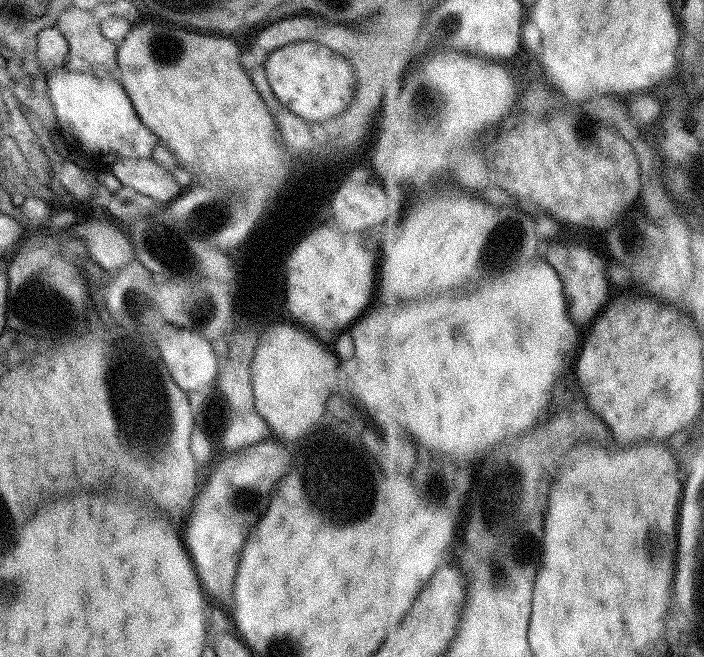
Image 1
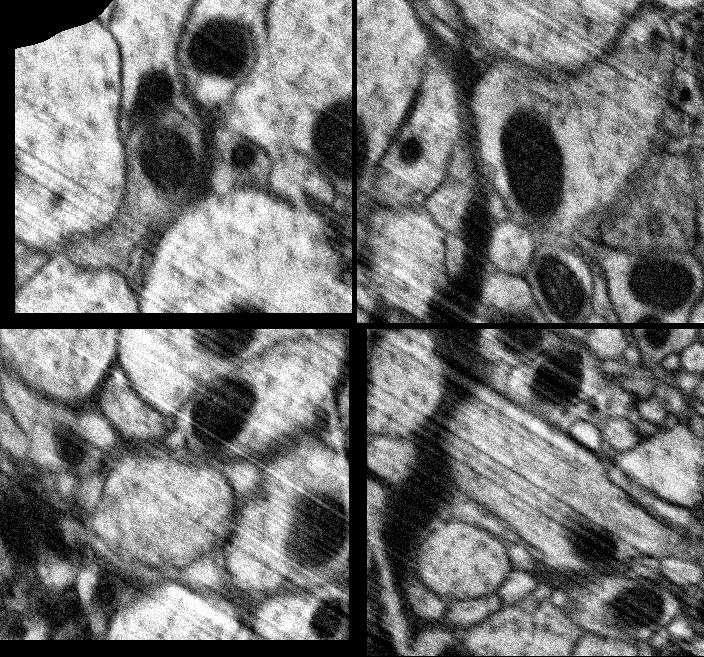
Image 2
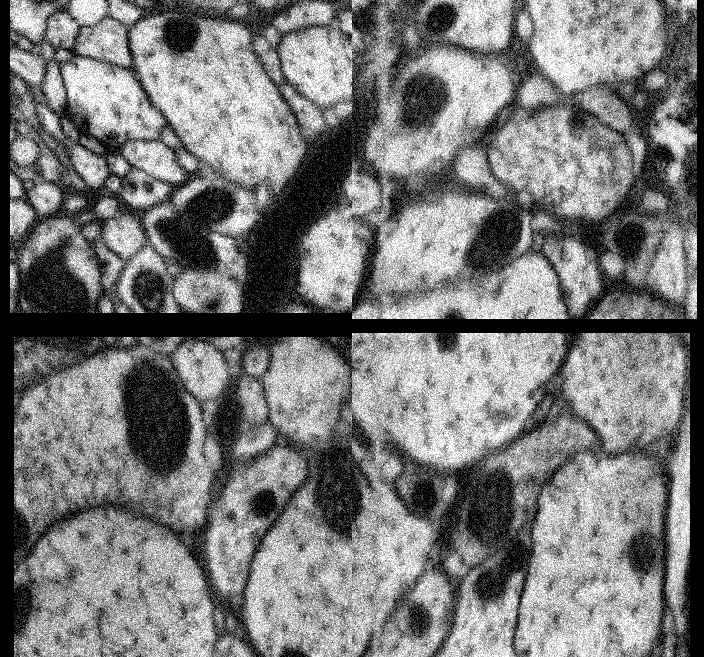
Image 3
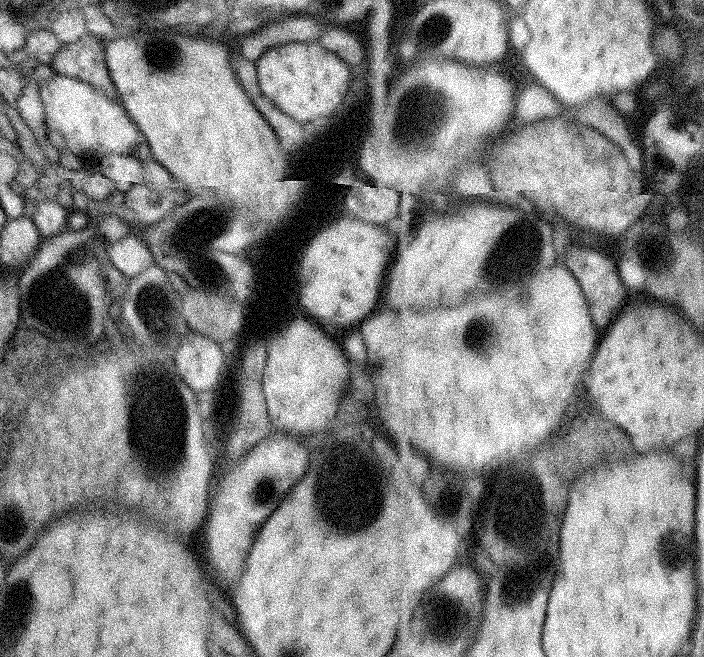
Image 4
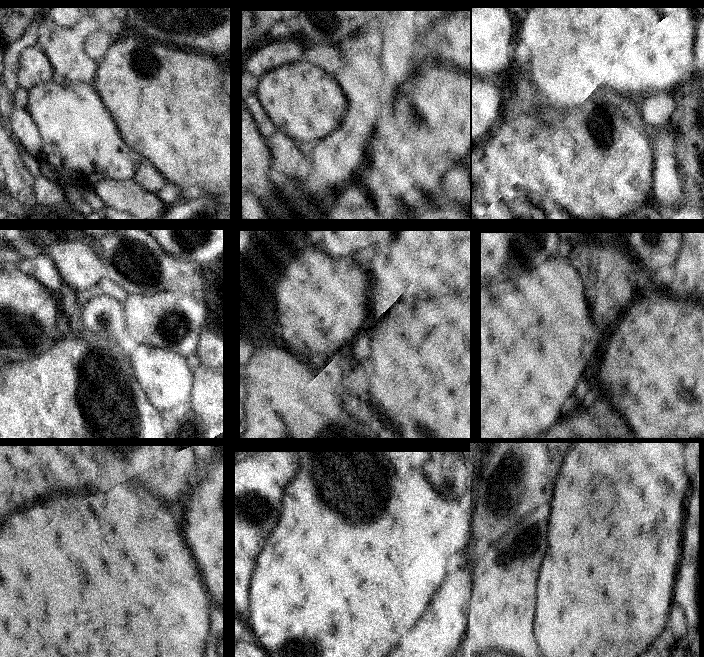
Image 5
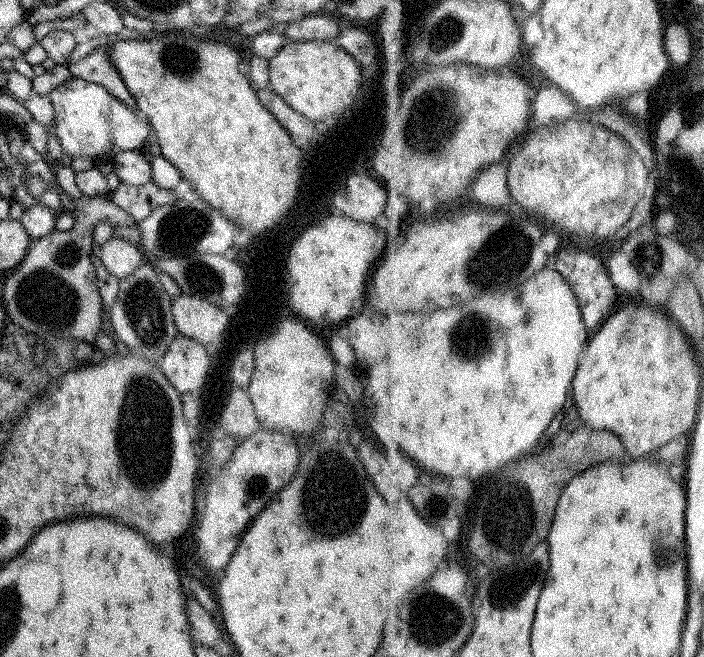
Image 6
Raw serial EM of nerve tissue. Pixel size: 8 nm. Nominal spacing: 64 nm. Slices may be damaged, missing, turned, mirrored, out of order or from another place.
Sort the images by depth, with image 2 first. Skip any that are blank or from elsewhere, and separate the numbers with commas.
2, 6, 4, 3, 1, 5

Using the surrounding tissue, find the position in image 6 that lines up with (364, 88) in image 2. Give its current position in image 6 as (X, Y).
(289, 555)

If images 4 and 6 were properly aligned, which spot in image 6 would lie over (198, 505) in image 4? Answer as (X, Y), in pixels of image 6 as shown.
(186, 505)

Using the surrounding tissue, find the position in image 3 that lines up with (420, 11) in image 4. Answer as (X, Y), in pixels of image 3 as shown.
(424, 1)

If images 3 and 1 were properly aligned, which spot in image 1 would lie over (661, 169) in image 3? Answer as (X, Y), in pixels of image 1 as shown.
(669, 179)

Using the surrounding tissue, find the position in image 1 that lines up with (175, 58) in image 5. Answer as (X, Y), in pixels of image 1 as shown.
(193, 40)

